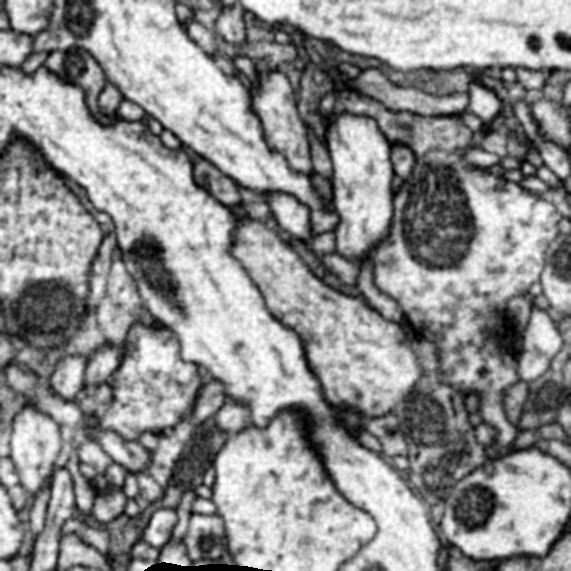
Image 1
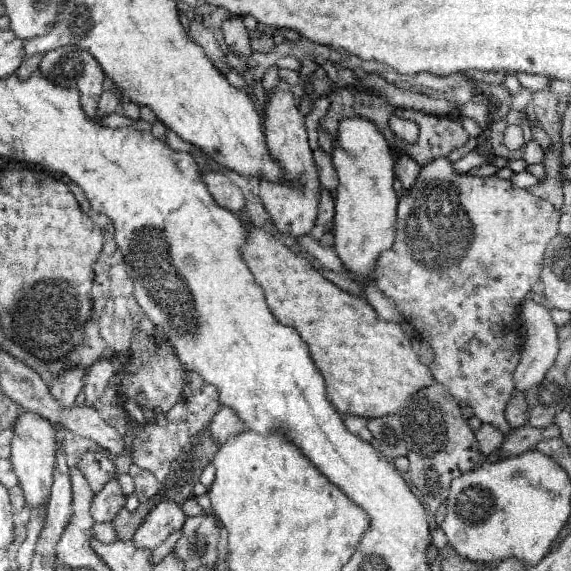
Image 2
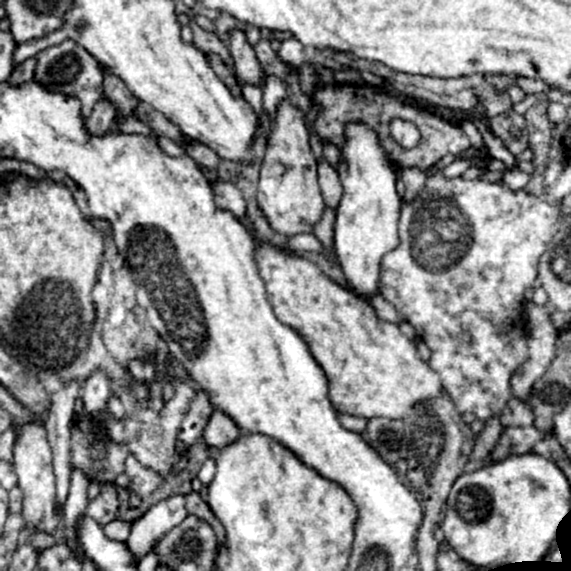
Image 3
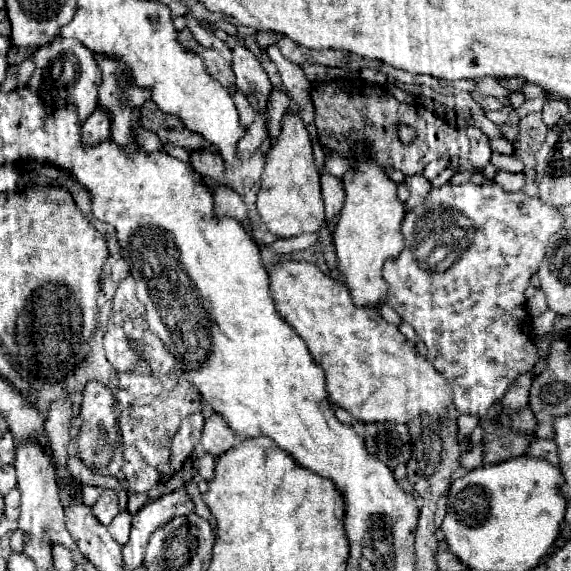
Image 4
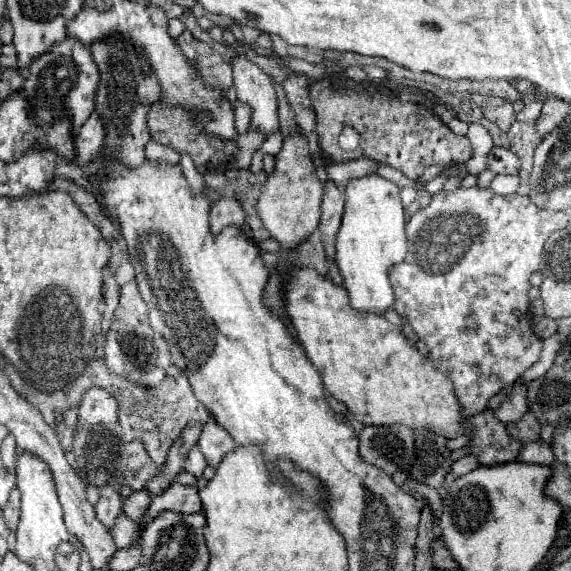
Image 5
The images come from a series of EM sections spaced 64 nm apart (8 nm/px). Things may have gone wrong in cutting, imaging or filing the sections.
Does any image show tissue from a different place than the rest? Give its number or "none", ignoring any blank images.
none

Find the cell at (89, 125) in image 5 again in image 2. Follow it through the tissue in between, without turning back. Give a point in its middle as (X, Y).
(110, 102)

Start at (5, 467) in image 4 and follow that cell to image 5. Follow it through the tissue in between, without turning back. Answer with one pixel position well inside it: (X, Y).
(4, 484)

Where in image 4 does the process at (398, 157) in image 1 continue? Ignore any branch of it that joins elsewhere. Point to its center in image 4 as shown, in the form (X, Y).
(419, 185)

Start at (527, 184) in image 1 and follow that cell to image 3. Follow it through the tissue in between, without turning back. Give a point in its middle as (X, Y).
(515, 179)

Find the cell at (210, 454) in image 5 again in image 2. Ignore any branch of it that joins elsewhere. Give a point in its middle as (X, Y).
(225, 425)

